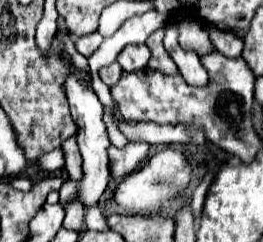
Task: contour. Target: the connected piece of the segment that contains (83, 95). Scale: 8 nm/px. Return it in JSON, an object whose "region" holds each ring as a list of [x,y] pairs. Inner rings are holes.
{"region":[[[70,74],[68,80],[64,82],[66,96],[70,102],[70,112],[74,122],[78,124],[78,146],[82,152],[82,178],[80,180],[66,180],[66,184],[60,188],[60,204],[68,206],[72,200],[80,200],[84,208],[96,206],[100,196],[104,194],[108,180],[110,180],[110,170],[108,170],[108,148],[110,148],[110,138],[106,132],[106,122],[104,122],[104,106],[98,100],[96,92],[82,84],[78,74]]]}

